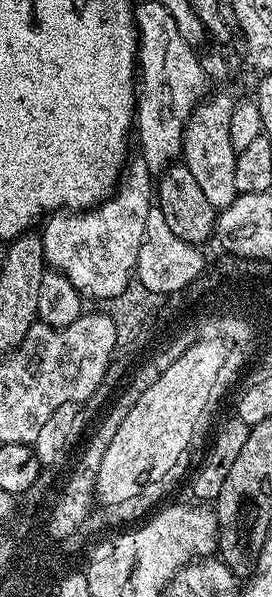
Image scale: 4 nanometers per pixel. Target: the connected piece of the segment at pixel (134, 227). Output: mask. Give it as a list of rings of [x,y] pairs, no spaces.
[[[142,157],[134,159],[127,164],[126,174],[121,178],[114,194],[109,199],[97,206],[89,207],[87,211],[53,214],[43,224],[45,227],[40,240],[44,246],[45,264],[51,270],[63,273],[70,281],[70,285],[74,285],[74,289],[78,289],[81,296],[89,300],[92,298],[111,301],[127,290],[136,274],[138,249],[142,249],[146,221],[150,209],[154,206],[154,173]]]

